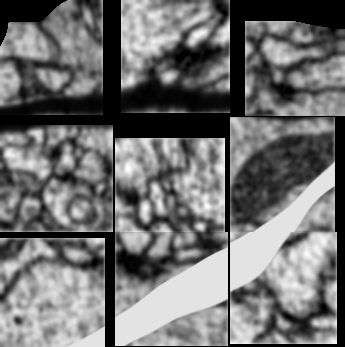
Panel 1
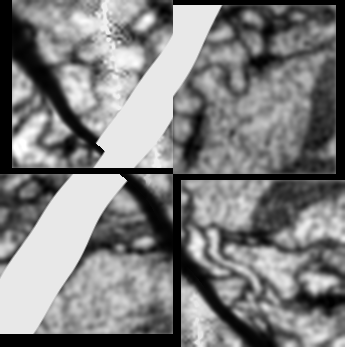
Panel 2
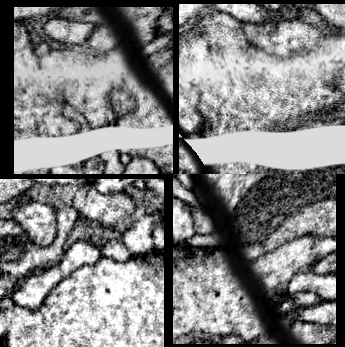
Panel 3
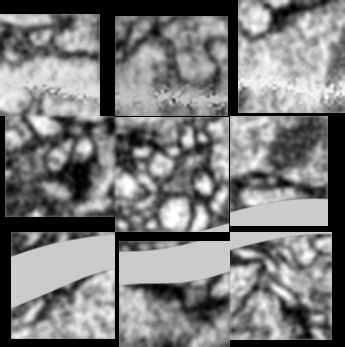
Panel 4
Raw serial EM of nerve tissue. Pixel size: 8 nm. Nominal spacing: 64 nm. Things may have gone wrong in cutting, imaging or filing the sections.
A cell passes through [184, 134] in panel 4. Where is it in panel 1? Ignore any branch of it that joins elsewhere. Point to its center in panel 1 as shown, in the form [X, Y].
[157, 195]

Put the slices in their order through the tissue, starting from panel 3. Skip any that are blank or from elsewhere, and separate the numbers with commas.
3, 1, 2, 4

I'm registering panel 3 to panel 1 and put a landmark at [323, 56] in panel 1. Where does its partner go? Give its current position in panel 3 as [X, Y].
[288, 20]

